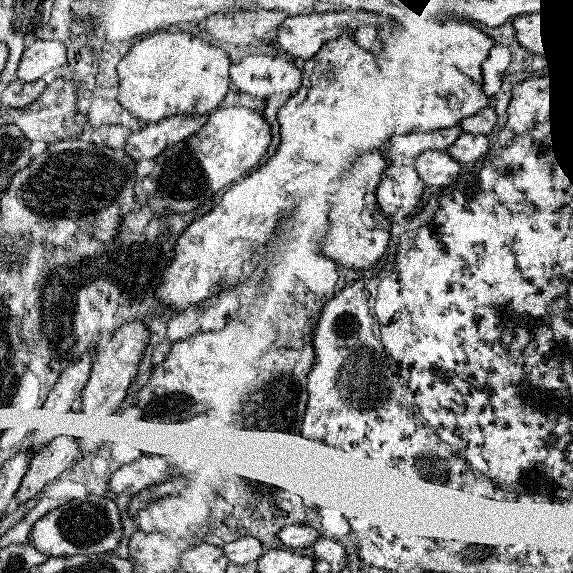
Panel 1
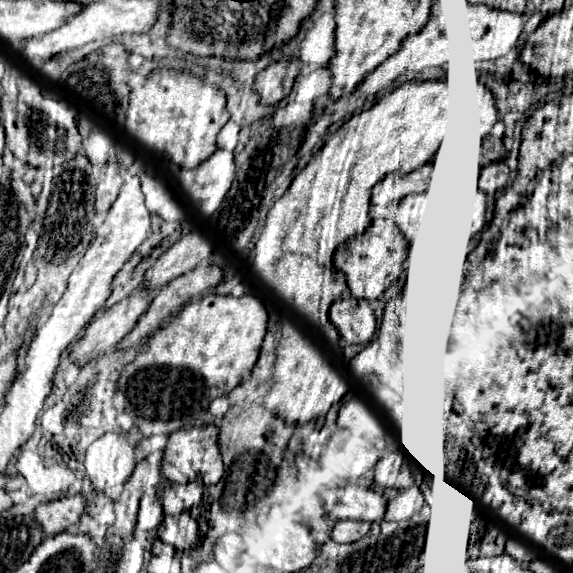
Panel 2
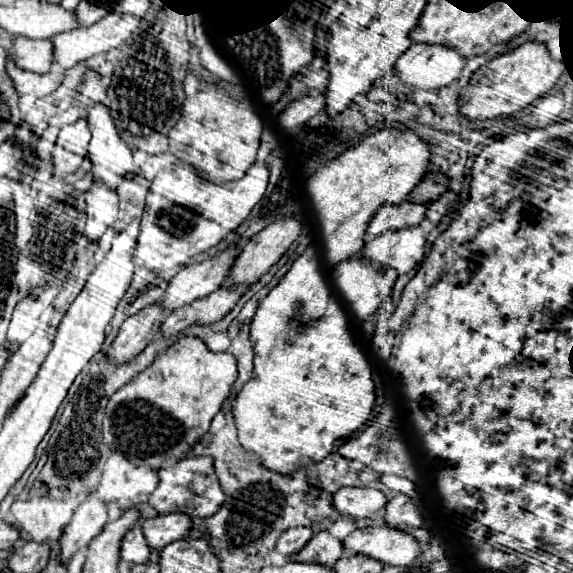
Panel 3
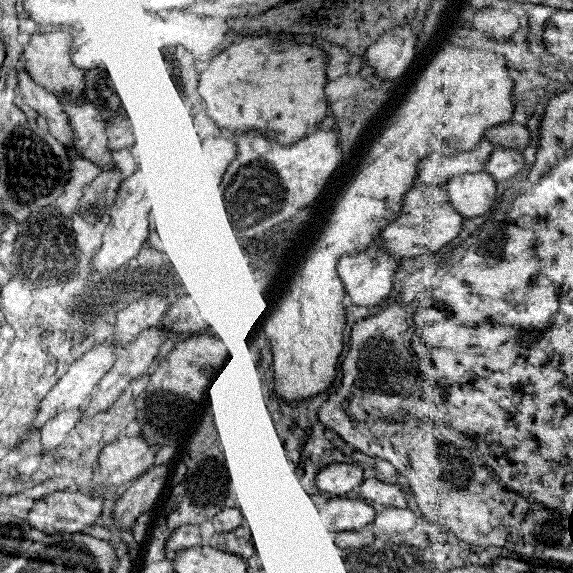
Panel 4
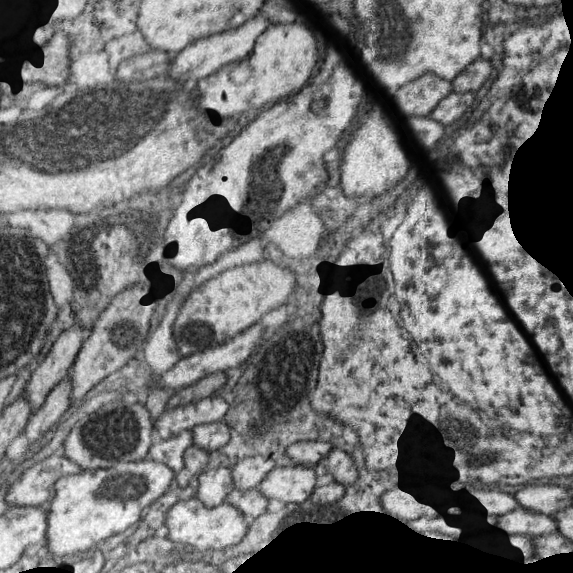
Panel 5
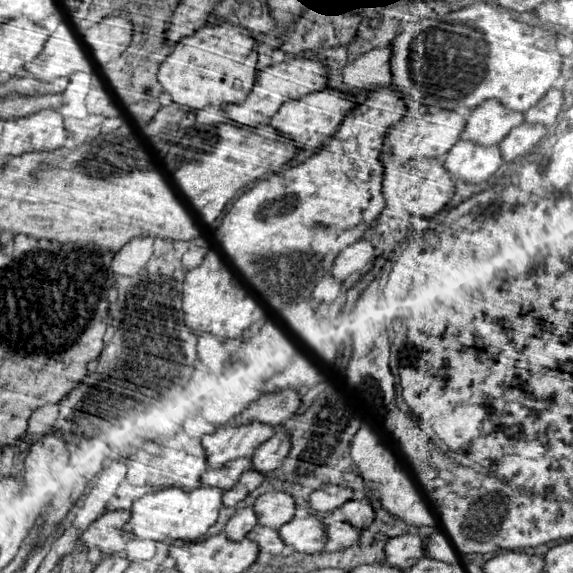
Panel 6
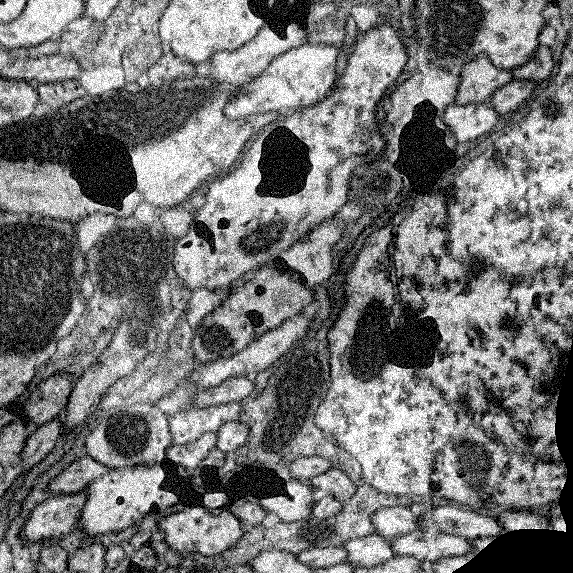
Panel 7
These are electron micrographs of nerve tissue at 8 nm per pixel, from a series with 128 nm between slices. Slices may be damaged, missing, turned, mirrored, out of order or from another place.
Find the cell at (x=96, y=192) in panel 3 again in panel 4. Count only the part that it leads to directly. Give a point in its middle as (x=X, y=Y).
(x=48, y=106)

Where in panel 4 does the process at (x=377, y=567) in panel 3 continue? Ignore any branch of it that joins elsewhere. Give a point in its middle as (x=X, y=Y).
(x=361, y=538)

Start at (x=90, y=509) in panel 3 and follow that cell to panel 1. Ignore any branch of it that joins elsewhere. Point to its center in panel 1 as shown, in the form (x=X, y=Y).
(x=150, y=470)

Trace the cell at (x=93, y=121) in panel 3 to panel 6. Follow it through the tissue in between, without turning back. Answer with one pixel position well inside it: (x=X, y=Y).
(x=109, y=38)

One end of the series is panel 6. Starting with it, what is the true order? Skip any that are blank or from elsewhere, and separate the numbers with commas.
6, 7, 5, 1, 4, 2, 3

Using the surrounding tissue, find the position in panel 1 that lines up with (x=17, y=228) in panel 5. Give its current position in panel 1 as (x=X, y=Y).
(x=4, y=273)

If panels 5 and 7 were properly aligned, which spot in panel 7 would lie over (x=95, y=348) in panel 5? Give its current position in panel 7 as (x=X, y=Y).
(x=110, y=352)

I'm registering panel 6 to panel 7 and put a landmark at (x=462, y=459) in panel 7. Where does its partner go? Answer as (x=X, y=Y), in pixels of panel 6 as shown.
(x=466, y=504)

